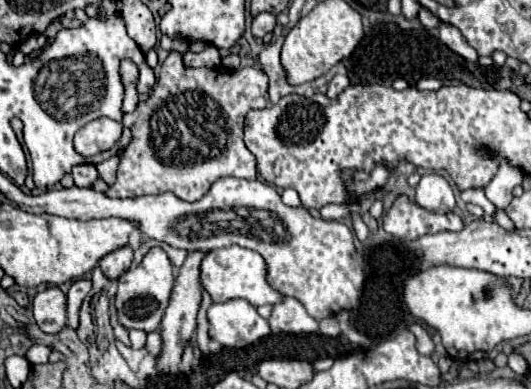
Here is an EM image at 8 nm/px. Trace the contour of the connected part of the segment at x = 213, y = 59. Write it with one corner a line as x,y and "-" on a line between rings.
208,45
206,49
202,49
202,51
198,51
198,53
194,53
194,51
188,49
188,51
182,55
182,59
184,59
184,63
186,63
188,67
208,67
208,69
218,69
218,67
222,65
220,53
218,53
218,49
216,49
214,45

